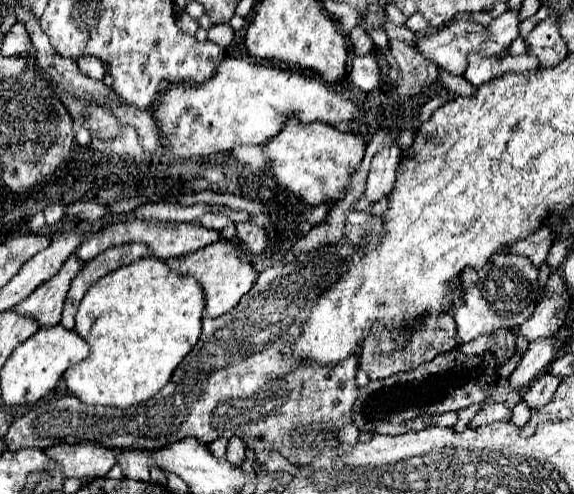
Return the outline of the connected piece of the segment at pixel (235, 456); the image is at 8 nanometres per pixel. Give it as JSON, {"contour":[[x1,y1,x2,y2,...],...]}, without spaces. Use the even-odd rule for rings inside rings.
{"contour":[[236,436,228,441,226,457,233,465,241,466,245,460,246,443]]}

